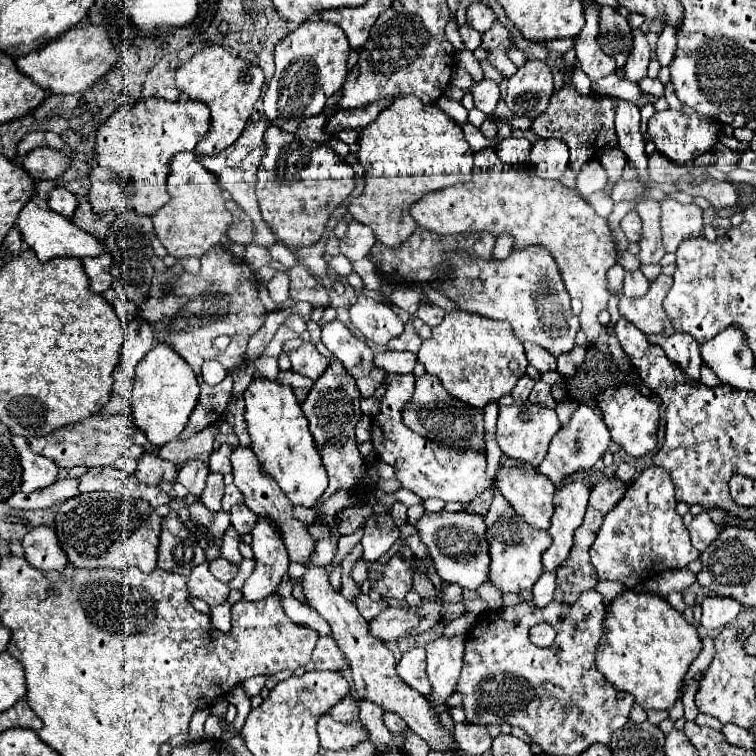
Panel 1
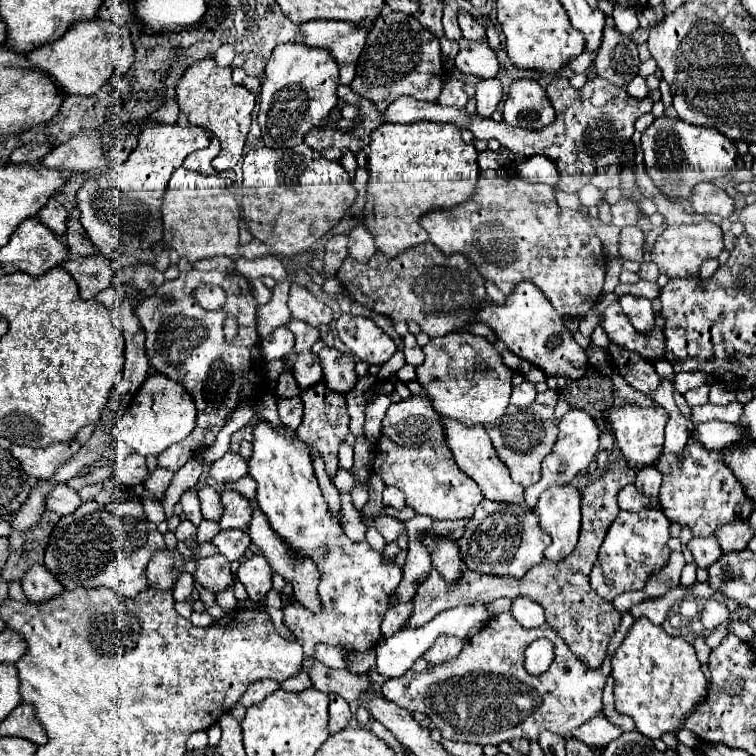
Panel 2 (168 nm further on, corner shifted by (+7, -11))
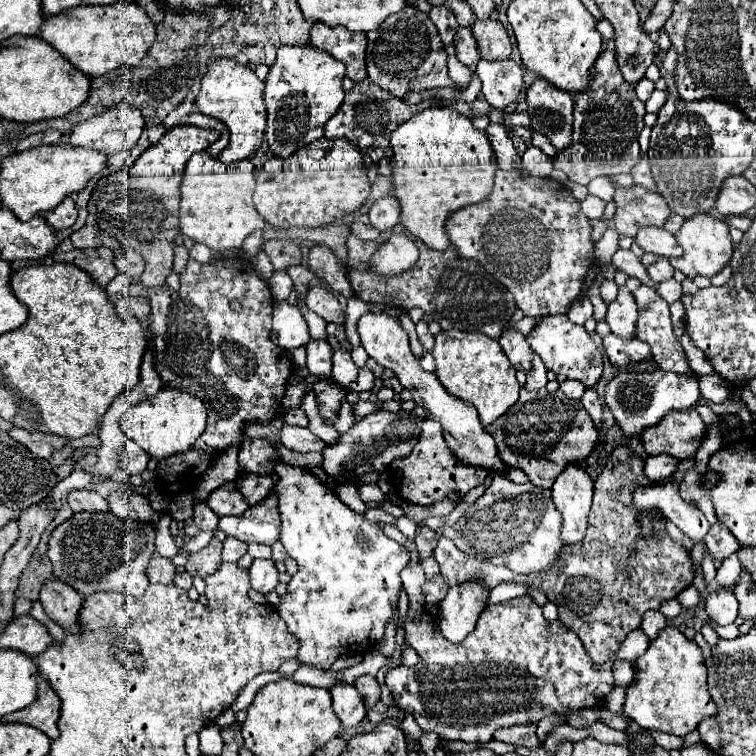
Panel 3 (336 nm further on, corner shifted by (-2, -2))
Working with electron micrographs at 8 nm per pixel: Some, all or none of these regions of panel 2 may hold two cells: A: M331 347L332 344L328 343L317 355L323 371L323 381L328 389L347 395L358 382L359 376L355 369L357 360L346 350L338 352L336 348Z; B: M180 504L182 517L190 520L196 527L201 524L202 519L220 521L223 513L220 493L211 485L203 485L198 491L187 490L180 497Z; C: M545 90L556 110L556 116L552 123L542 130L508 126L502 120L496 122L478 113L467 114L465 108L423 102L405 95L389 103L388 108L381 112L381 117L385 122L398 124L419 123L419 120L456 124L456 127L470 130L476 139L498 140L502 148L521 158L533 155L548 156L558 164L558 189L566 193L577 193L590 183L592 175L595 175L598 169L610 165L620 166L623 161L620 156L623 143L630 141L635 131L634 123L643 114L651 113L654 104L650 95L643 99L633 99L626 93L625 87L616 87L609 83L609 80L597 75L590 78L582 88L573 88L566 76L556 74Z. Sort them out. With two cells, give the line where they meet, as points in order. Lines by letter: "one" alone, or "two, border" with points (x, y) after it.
A: one
B: two, border (197, 491), (200, 513), (203, 518)
C: one

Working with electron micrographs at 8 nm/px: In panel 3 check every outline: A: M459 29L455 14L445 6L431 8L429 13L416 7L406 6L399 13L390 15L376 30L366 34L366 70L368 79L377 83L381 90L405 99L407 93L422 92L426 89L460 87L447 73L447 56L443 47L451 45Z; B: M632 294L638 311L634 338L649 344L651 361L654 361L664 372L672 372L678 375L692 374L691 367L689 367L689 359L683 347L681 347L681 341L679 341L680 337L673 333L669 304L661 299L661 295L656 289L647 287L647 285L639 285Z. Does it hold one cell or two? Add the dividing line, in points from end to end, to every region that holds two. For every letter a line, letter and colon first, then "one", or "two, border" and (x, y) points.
A: two, border (428, 13), (428, 18), (444, 45)
B: one

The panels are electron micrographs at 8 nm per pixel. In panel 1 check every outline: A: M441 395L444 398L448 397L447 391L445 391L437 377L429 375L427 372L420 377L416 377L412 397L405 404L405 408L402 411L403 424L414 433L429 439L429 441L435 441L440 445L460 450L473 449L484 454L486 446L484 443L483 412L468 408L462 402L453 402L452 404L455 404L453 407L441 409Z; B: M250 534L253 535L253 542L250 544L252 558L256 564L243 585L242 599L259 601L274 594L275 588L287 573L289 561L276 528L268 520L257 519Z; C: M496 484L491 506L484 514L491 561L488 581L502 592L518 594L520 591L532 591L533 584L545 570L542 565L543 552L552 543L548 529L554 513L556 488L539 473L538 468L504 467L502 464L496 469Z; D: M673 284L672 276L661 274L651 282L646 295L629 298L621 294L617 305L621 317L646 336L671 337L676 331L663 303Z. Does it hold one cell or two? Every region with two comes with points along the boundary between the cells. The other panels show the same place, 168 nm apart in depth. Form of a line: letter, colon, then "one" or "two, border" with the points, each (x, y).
A: one
B: one
C: two, border (497, 488), (518, 516), (535, 528), (547, 530)
D: one

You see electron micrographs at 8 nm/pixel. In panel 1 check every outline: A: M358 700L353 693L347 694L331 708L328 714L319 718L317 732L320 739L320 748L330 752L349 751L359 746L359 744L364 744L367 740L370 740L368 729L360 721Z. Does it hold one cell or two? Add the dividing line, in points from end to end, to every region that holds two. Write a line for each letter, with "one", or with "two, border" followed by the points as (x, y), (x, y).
A: two, border (328, 714), (341, 722), (359, 720)

